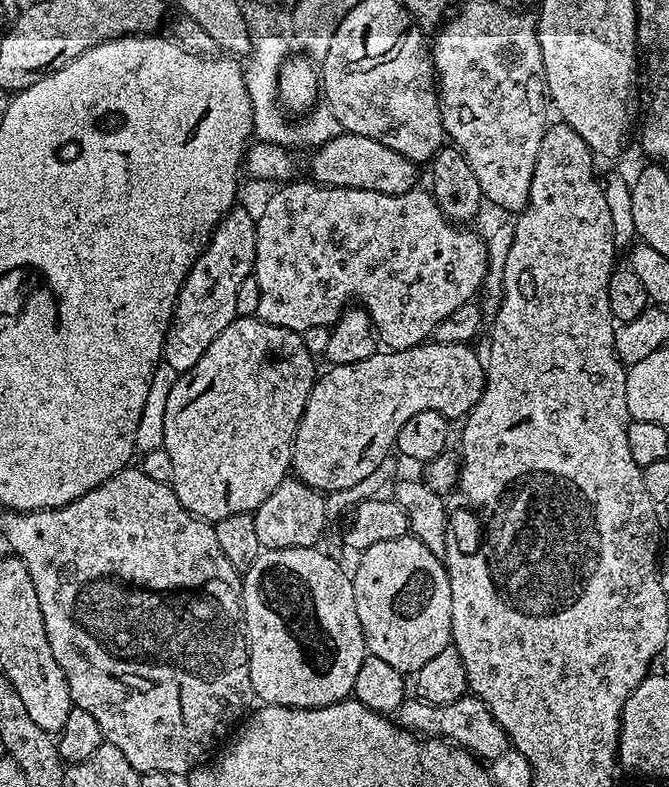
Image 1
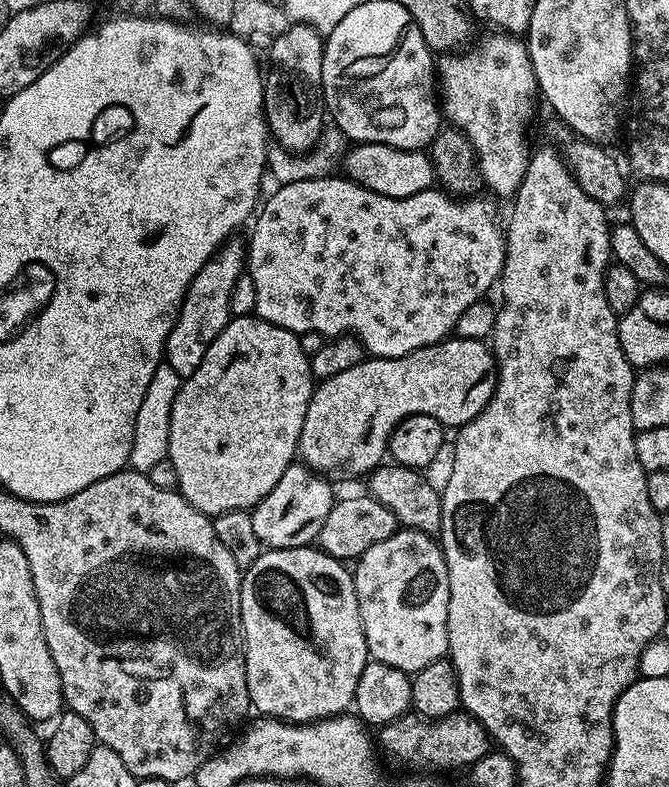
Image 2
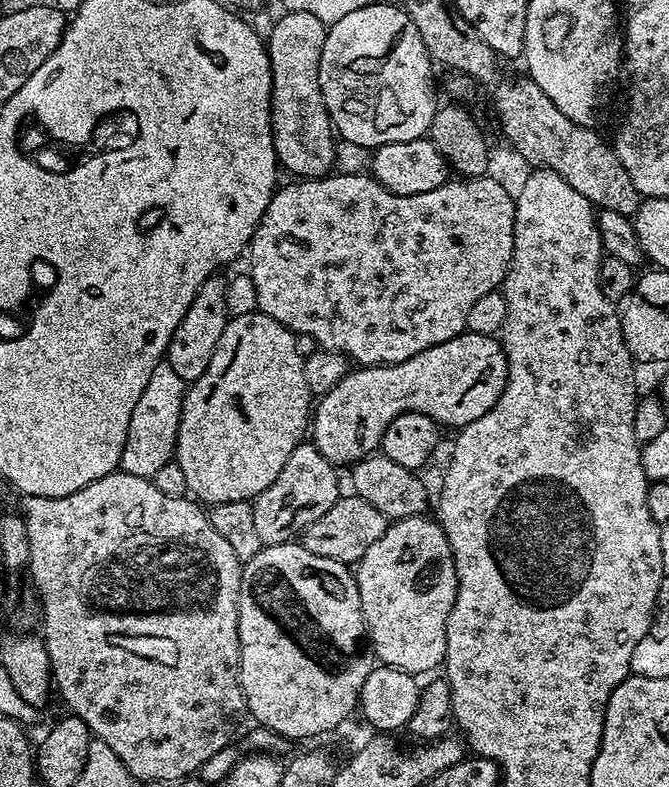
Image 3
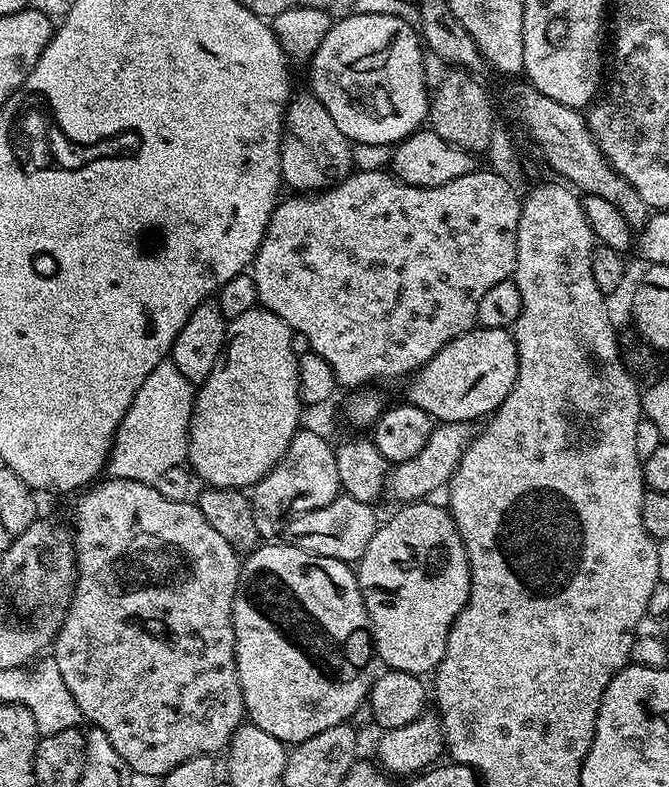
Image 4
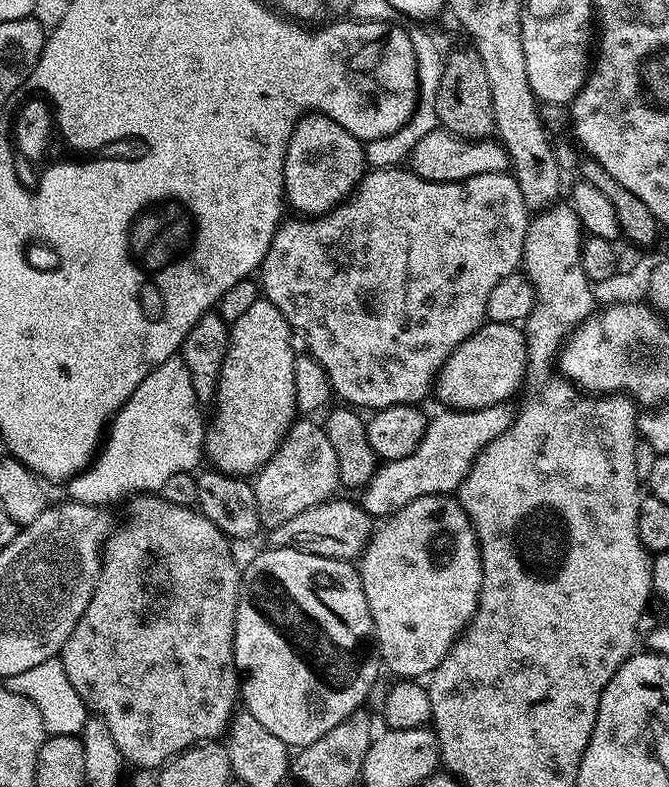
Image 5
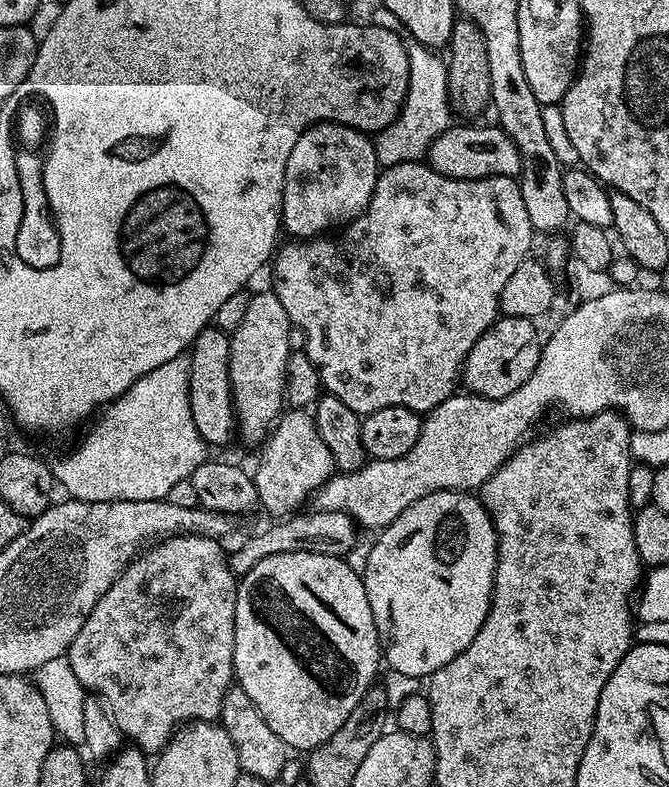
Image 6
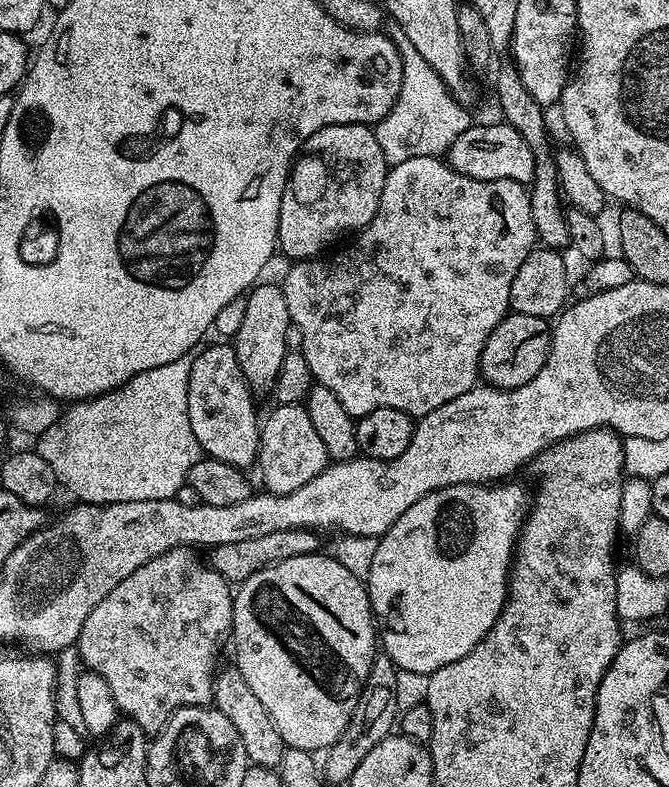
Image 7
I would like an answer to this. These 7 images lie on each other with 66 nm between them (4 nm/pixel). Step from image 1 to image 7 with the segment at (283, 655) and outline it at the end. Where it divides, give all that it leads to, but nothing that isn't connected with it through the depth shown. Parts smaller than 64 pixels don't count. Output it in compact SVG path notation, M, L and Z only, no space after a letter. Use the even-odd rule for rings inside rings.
M309 554L298 558L286 558L282 562L266 566L262 570L258 570L258 574L250 574L250 578L243 580L235 589L232 598L230 644L231 647L236 647L234 666L240 671L242 678L246 678L250 690L254 690L258 702L262 702L266 714L270 714L270 718L274 722L278 734L284 739L285 745L289 748L297 748L313 754L323 753L325 750L332 748L334 742L338 742L338 738L342 738L342 734L358 706L364 684L368 681L368 675L372 669L372 660L378 654L378 628L374 623L365 581L346 570L332 554L324 555Z

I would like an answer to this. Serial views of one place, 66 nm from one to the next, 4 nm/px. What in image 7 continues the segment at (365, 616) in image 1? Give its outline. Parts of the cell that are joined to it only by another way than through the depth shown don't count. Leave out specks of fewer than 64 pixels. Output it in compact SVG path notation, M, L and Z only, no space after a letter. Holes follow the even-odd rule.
M500 482L495 486L455 484L426 494L418 502L414 502L414 506L410 506L410 510L406 510L406 514L402 514L402 518L398 518L398 522L394 522L394 526L390 526L388 531L379 537L374 560L366 577L366 587L372 615L375 623L379 625L378 640L382 645L383 655L389 656L396 663L397 669L410 670L427 677L450 662L458 662L458 658L466 658L466 654L470 654L470 650L474 650L474 646L478 646L478 642L486 638L494 622L498 622L500 611L503 610L504 603L508 600L508 577L516 551L516 537L520 534L520 527L524 525L524 517L530 507L529 493L524 493L516 484L508 483L512 482Z

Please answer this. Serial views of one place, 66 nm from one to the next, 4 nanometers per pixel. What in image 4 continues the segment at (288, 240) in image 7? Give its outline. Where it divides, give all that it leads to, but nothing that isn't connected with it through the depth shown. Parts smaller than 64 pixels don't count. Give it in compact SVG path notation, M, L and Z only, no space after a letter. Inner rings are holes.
M293 95L284 109L284 131L280 137L280 175L283 183L288 184L300 194L322 192L325 188L334 188L339 180L345 180L353 171L352 141L347 140L336 120L330 118L328 108L314 95Z

